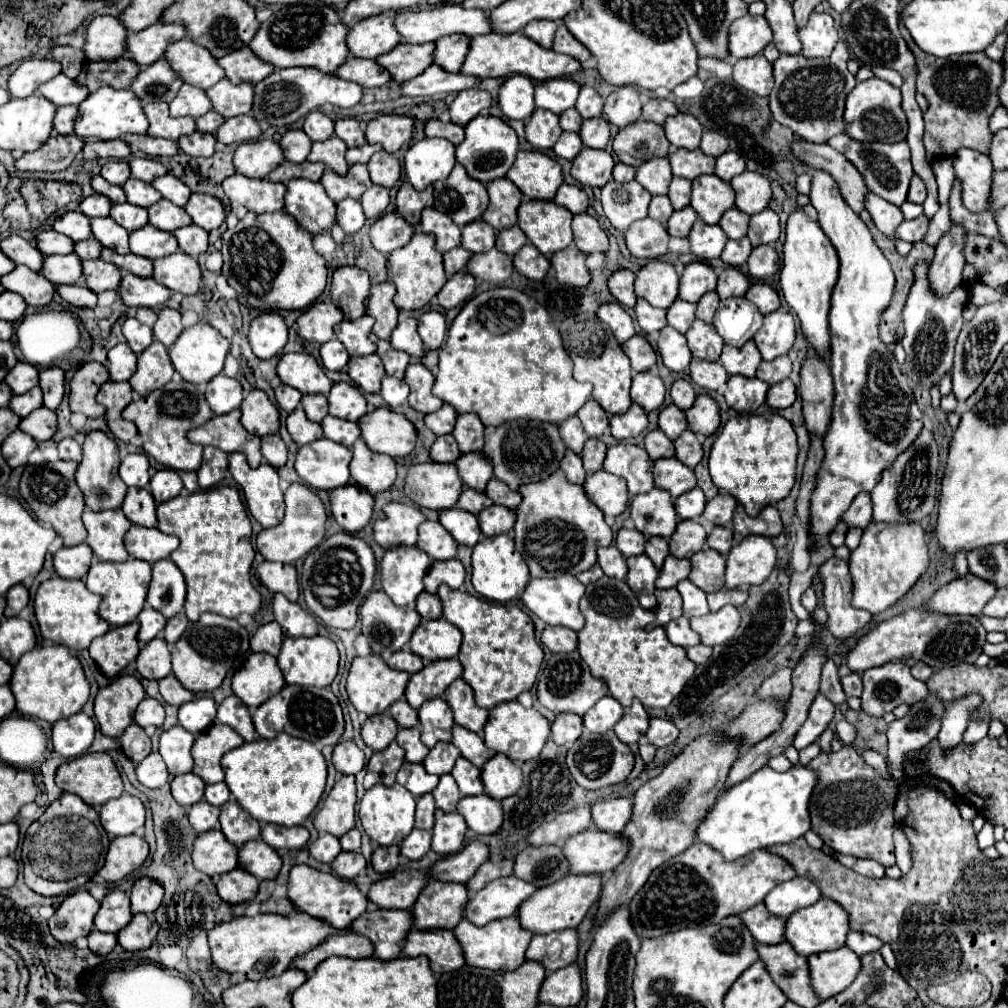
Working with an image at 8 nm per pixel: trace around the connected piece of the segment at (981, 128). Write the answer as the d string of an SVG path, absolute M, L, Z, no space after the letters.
M900 20L900 32L908 44L908 48L916 56L918 64L918 92L922 92L930 104L928 112L924 114L926 132L924 132L924 146L928 162L936 156L954 156L960 148L974 148L982 154L988 154L988 144L992 144L992 130L990 130L990 116L998 108L1000 100L996 96L996 88L1000 88L1002 80L1002 66L996 60L990 60L984 52L968 54L968 56L950 56L950 58L936 58L928 56L928 52L920 52L916 42L912 40L908 28Z

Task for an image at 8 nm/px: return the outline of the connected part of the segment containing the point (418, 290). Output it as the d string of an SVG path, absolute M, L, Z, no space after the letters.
M416 232L408 246L398 248L388 256L388 280L396 286L394 304L398 308L416 310L430 302L432 296L436 296L446 282L446 274L442 268L442 254L434 248L434 236Z

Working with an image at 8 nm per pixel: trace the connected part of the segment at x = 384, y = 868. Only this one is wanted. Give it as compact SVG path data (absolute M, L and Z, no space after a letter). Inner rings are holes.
M378 846L374 852L372 852L372 868L380 874L390 874L398 868L398 856L400 856L400 850L398 846Z

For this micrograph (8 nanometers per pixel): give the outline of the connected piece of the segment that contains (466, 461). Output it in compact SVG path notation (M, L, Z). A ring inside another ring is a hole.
M478 452L462 454L456 460L456 466L458 466L458 474L466 486L476 488L478 492L484 492L486 484L492 478L492 464L482 454L478 454Z

